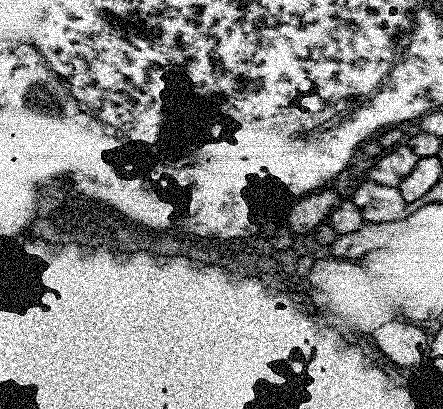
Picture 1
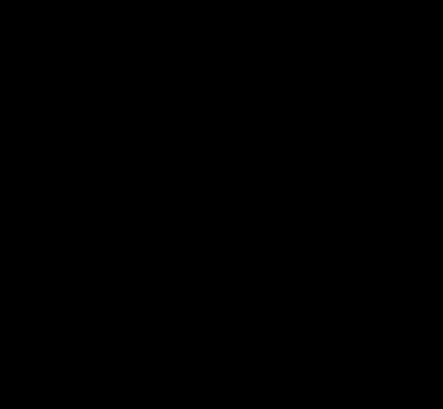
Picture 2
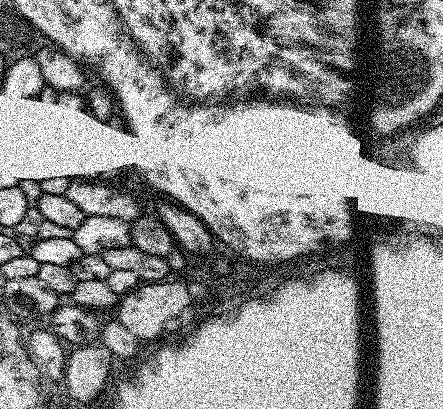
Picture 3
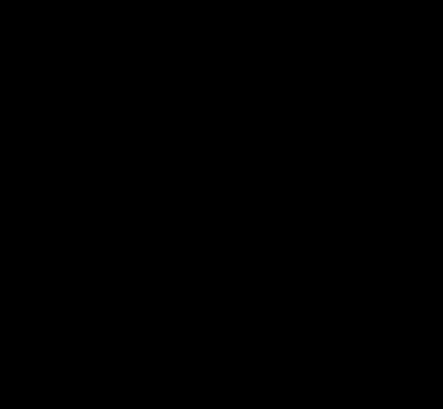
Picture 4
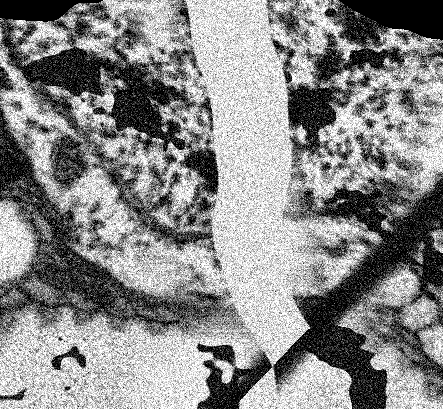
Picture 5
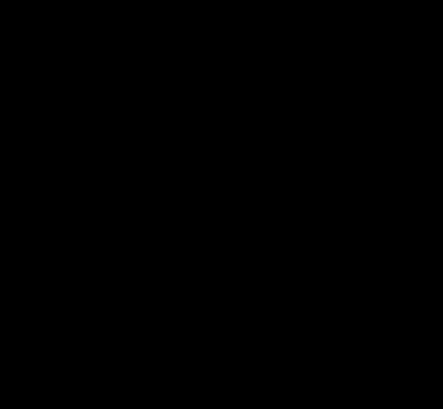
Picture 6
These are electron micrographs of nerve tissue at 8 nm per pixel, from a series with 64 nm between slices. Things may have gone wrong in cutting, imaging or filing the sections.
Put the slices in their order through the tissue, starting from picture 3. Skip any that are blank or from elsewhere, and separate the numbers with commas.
3, 1, 5

